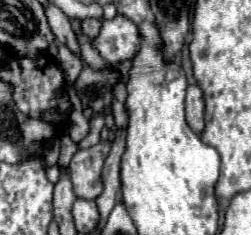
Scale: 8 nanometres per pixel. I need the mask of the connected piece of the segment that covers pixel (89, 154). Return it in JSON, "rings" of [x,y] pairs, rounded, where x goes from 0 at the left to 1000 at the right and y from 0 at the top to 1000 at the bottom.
{"rings":[[[398,604],[351,638],[311,638],[279,681],[287,800],[311,843],[375,851],[406,817],[406,706],[430,664],[438,604]]]}

